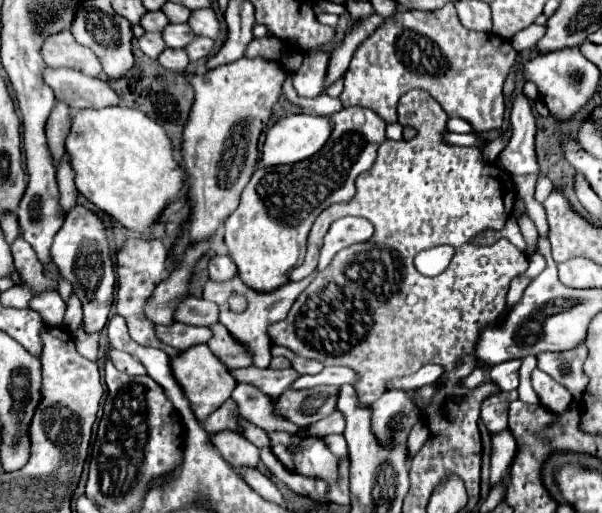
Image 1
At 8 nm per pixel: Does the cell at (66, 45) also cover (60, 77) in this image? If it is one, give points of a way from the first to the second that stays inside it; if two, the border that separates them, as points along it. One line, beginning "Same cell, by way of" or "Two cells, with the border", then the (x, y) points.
Two cells, with the border (47, 67), (73, 68), (74, 70), (80, 71), (81, 73), (87, 74), (91, 77), (102, 77)

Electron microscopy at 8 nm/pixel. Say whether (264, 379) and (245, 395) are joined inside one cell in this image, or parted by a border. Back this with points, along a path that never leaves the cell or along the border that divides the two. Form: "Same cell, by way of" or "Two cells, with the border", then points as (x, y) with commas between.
Two cells, with the border (237, 385), (254, 386), (254, 388), (258, 388), (258, 390), (261, 390), (264, 394), (271, 396), (273, 399)

